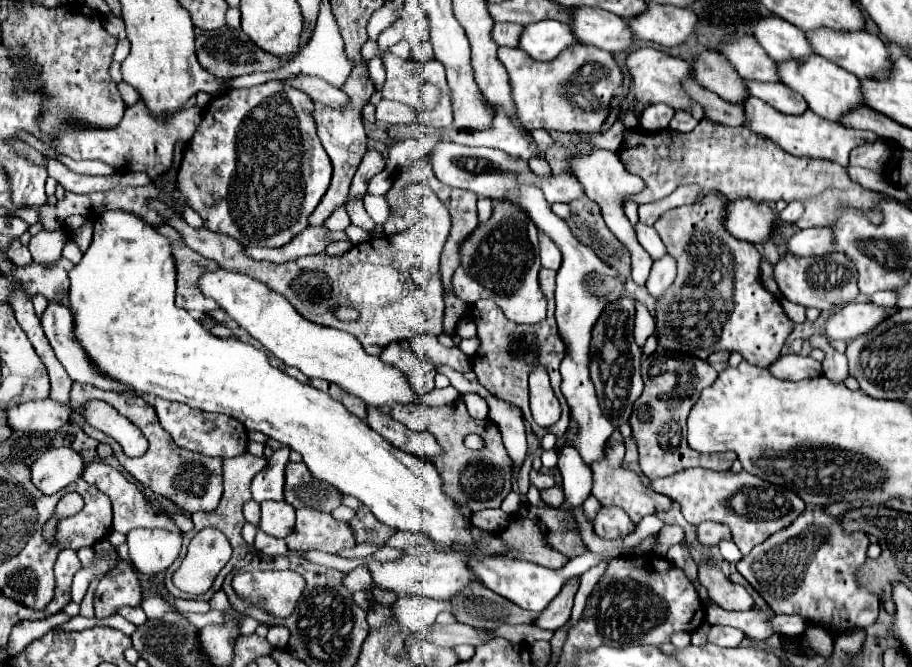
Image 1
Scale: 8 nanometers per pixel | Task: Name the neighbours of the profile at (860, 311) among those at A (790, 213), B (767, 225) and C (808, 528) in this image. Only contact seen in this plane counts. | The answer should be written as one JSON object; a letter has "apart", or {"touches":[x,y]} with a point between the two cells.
{"A":"apart","B":"apart","C":"apart"}

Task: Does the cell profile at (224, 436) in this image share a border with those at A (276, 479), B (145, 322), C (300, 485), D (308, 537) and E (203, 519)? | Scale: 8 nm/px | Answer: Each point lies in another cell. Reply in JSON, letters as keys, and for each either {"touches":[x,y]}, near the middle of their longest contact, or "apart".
{"A":"apart","B":{"touches":[203,410]},"C":"apart","D":"apart","E":{"touches":[234,456]}}

